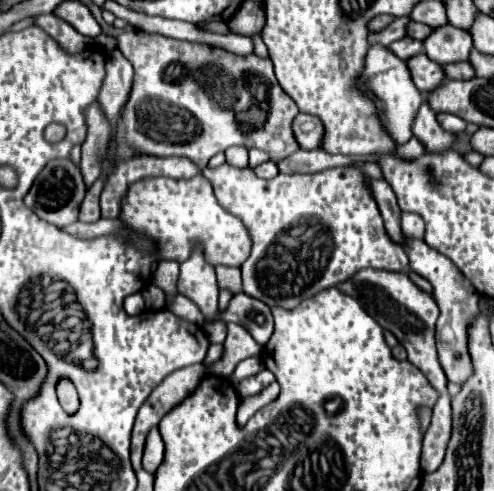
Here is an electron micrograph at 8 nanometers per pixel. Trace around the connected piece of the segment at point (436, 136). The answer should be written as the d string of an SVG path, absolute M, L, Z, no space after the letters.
M422 100L414 124L412 124L412 132L416 138L420 138L420 142L426 146L426 152L440 152L440 150L448 150L452 148L454 142L454 134L444 132L436 120L436 112L430 108L430 104L426 100Z

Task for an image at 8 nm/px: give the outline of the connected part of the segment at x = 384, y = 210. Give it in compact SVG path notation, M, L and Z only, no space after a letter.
M366 178L366 184L380 208L380 214L384 218L386 232L392 236L394 242L400 242L400 208L396 202L396 194L392 192L390 184L386 180L376 180L376 178Z

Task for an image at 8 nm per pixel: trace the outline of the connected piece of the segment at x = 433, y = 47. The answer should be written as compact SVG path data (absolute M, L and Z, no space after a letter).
M452 24L436 28L428 36L428 40L424 40L426 56L430 60L438 62L440 66L468 60L472 48L474 48L474 44L472 44L470 32L462 30L462 28L456 28Z

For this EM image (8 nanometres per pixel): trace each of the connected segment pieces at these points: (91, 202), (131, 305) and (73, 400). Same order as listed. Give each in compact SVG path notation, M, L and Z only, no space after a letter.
M98 178L90 186L90 190L86 192L86 198L82 202L82 208L80 208L80 220L82 222L96 222L96 220L100 220L100 206L98 206L100 192L102 192L102 182Z
M140 294L128 296L128 298L124 300L124 310L126 310L128 314L140 314L140 312L144 310L144 300L142 300L142 296L140 296Z
M64 378L64 380L58 382L56 390L58 390L58 400L60 400L62 408L64 408L68 414L74 414L74 412L78 410L78 394L76 394L74 384Z

